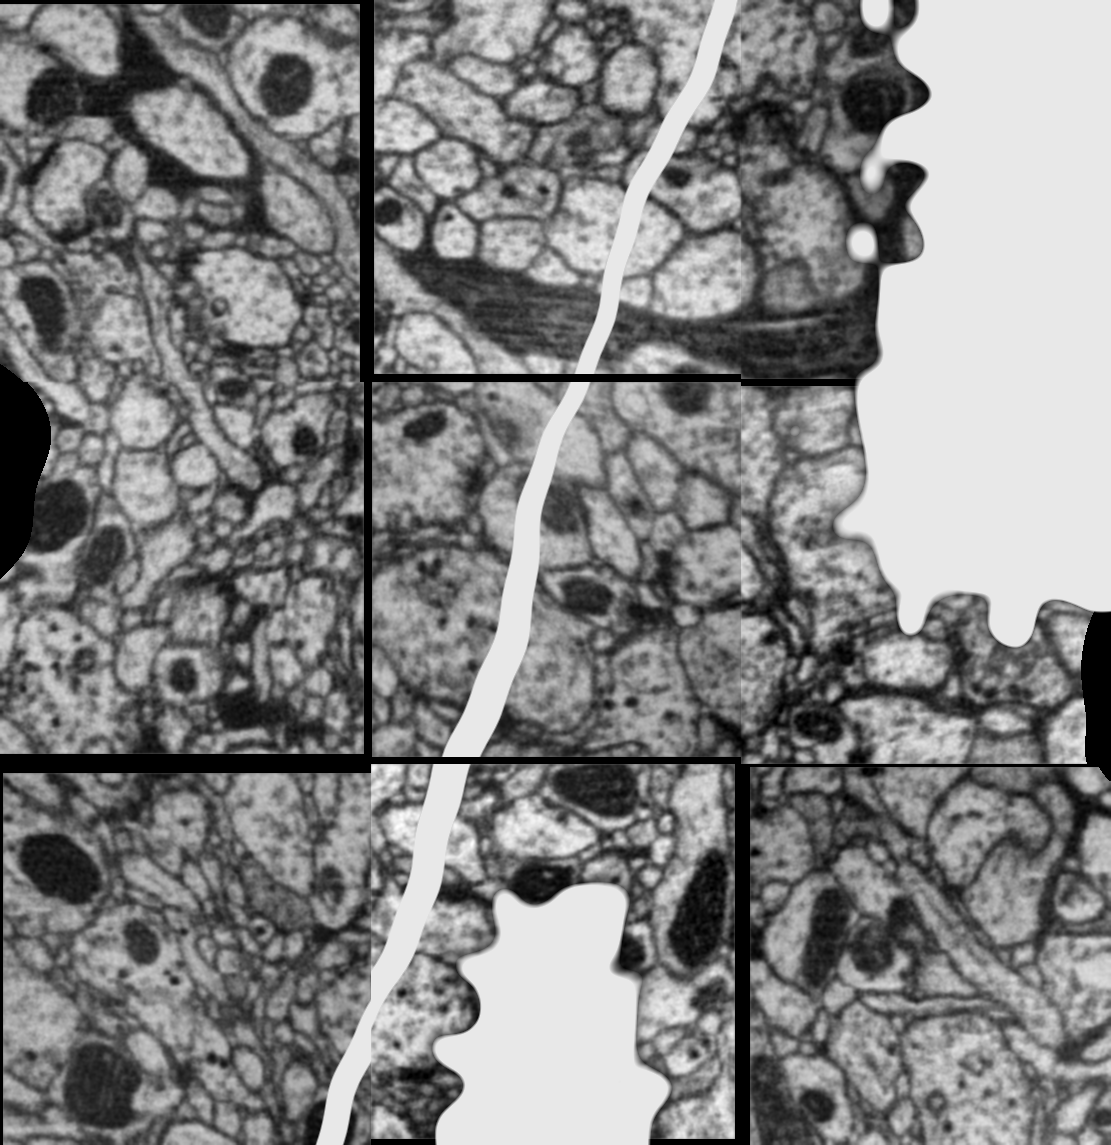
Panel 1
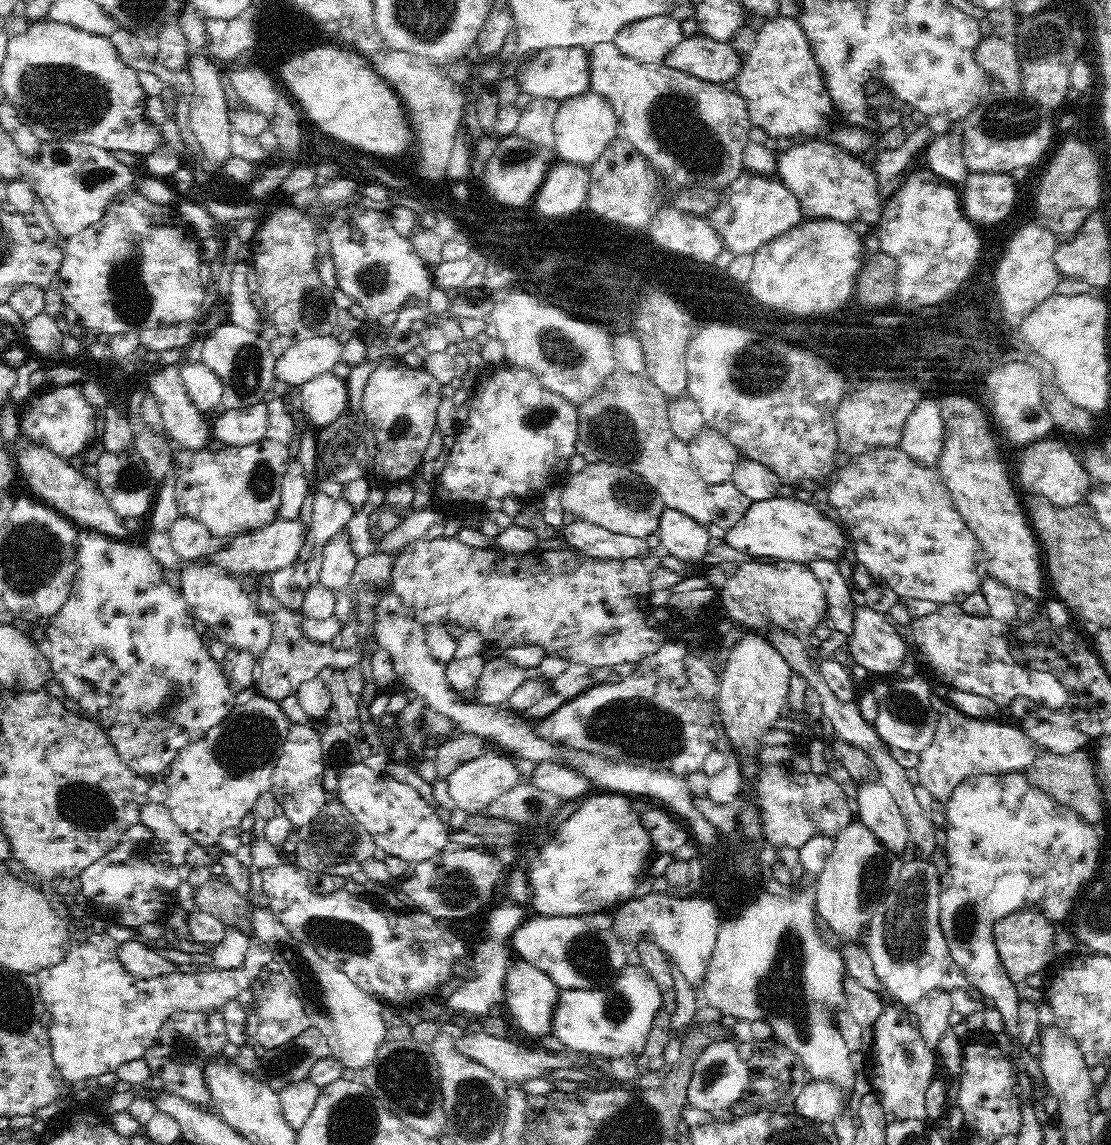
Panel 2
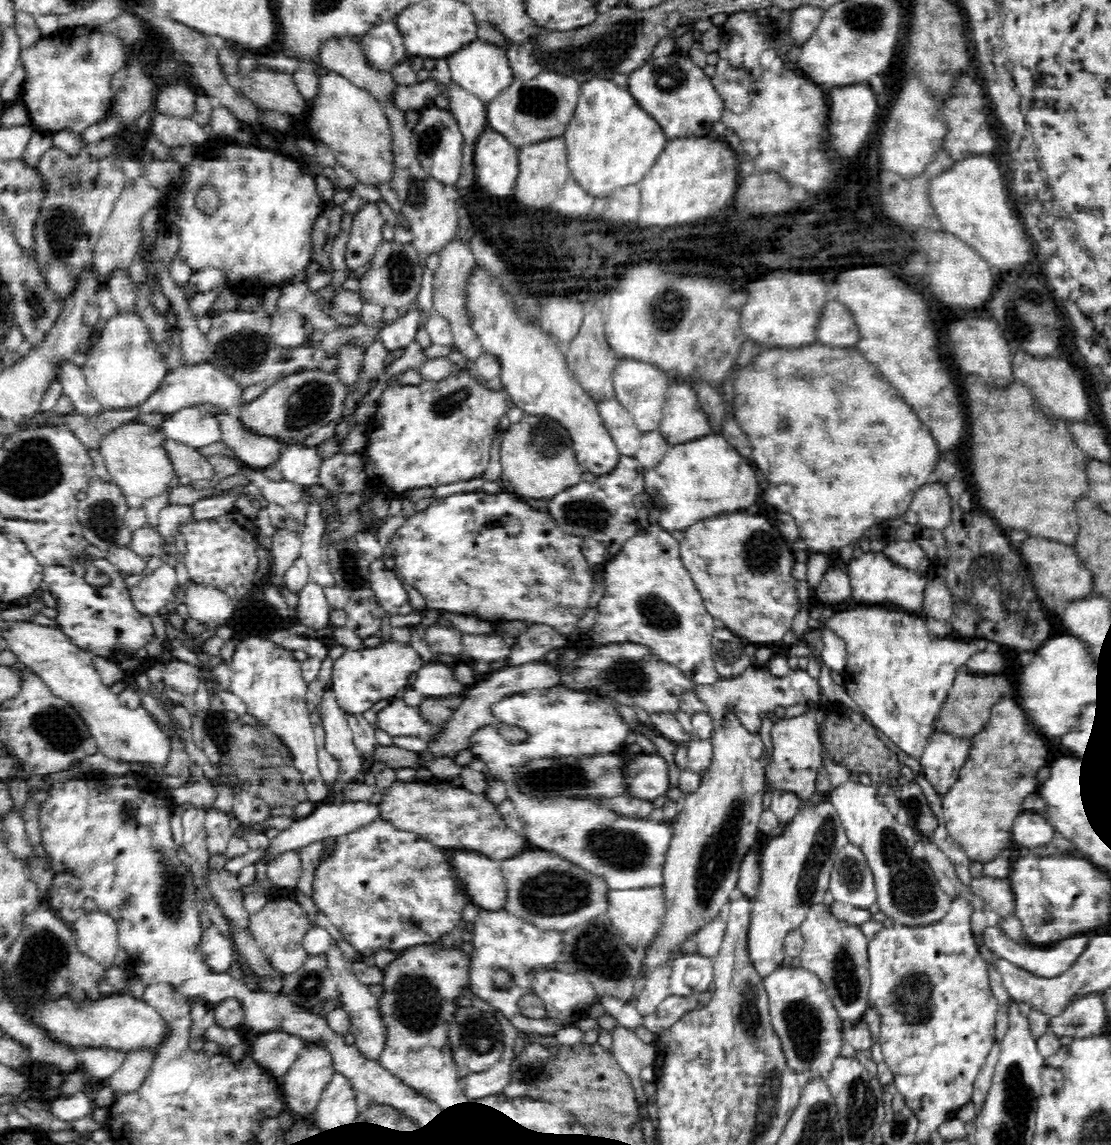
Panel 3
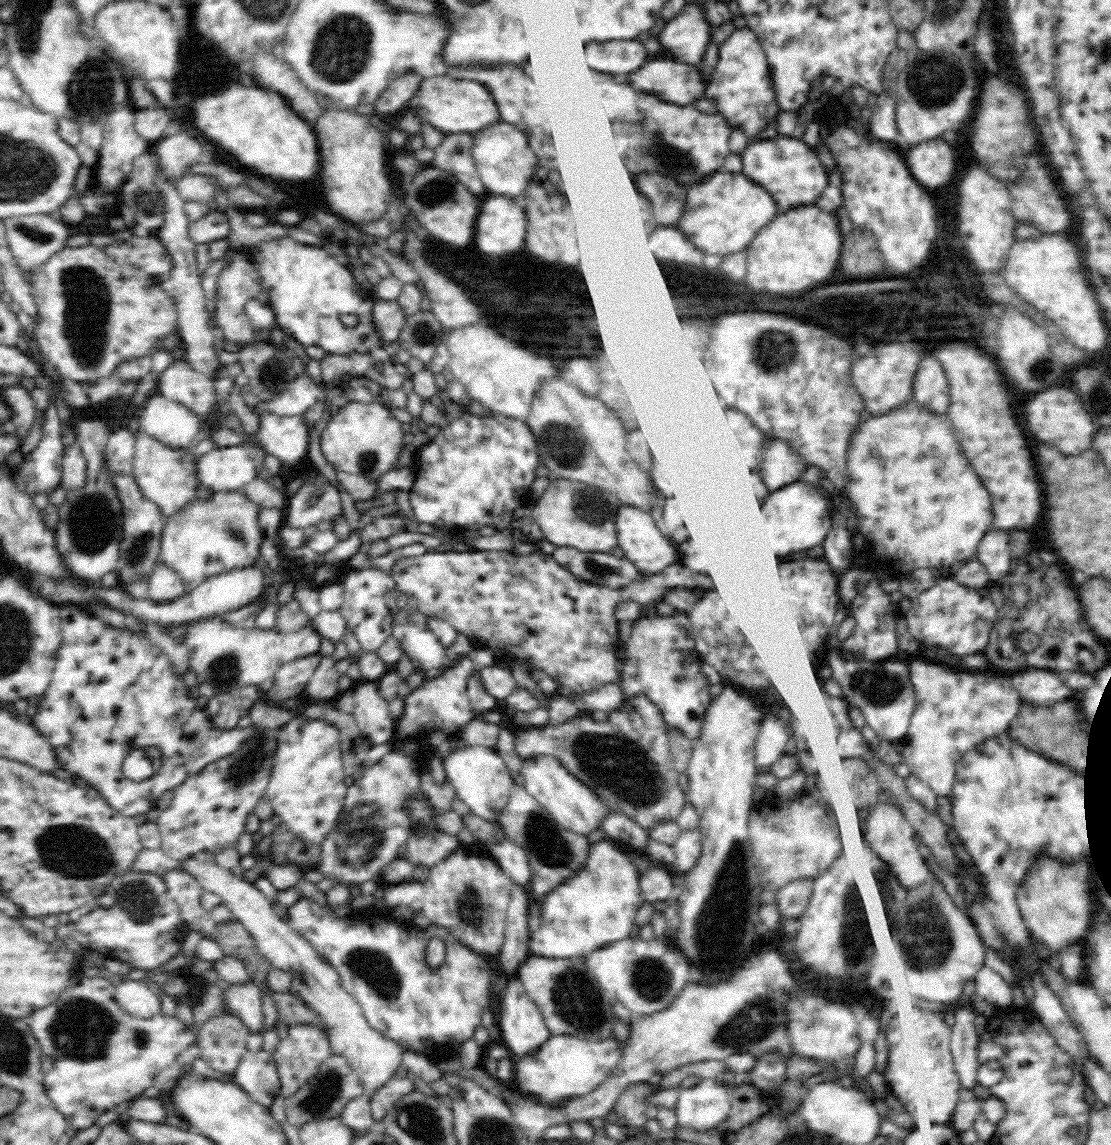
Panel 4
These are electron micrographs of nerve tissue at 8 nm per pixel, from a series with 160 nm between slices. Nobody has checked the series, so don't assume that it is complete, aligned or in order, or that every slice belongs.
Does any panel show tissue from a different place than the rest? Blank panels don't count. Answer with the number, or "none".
none

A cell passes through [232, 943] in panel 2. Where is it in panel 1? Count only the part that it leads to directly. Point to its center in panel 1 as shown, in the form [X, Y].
[250, 1067]

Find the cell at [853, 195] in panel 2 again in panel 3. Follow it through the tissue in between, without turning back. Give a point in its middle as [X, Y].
[670, 88]

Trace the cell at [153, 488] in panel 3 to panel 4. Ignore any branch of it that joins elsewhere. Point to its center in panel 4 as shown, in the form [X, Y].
[171, 477]

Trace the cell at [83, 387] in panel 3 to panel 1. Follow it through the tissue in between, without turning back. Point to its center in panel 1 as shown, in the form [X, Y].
[71, 405]

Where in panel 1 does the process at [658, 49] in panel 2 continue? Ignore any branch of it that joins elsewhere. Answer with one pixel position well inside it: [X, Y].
[499, 82]

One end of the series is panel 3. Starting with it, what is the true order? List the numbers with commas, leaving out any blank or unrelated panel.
3, 1, 4, 2

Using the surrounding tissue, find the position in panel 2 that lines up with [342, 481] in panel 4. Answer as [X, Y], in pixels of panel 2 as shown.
[366, 444]

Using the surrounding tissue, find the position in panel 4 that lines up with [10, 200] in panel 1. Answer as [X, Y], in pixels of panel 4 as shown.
[51, 194]

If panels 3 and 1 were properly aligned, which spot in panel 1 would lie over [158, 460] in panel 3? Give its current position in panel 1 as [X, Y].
[167, 504]

